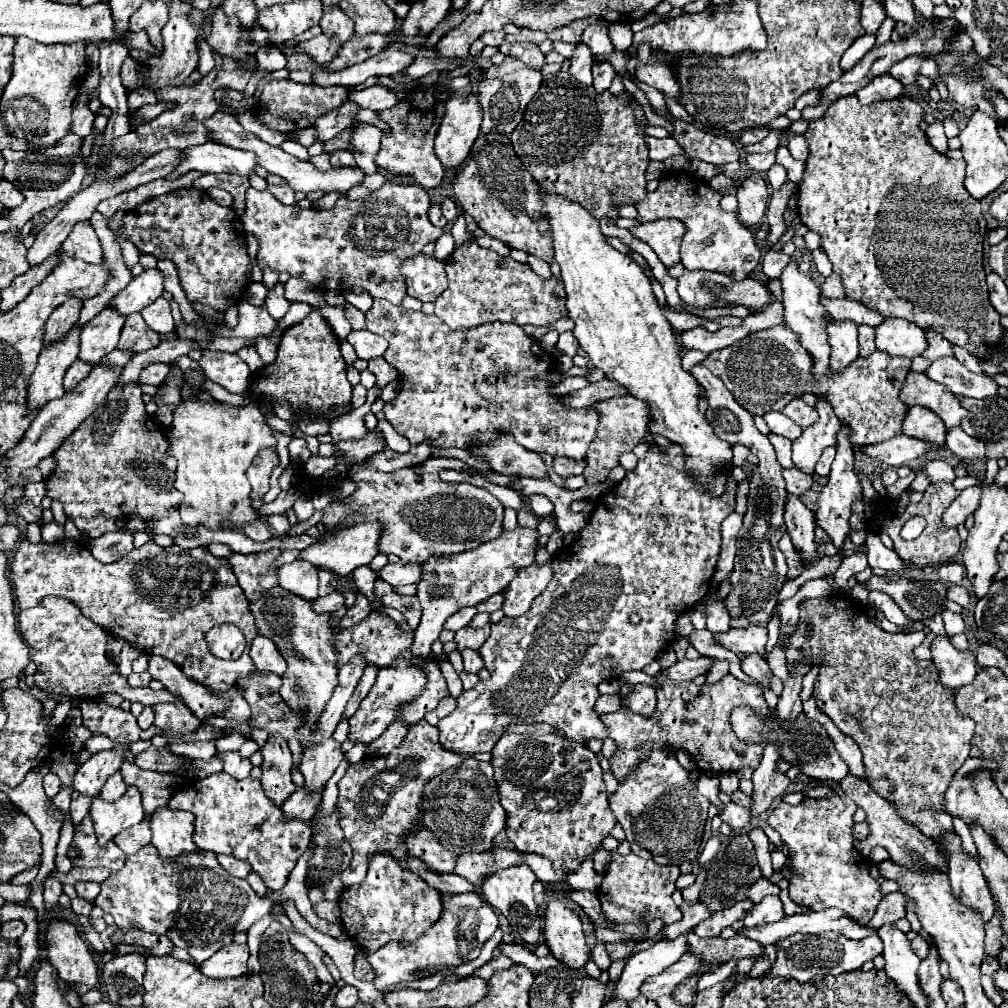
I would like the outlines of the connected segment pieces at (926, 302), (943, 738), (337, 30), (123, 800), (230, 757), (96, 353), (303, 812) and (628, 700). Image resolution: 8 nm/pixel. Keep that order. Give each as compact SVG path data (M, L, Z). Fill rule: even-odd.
M842 96L838 98L820 120L810 122L806 130L806 140L810 144L810 156L806 160L806 170L800 182L800 220L802 224L822 236L822 250L828 254L834 272L842 278L842 284L846 288L846 298L856 300L864 304L866 308L886 316L886 318L906 318L914 324L918 324L922 330L934 330L942 334L950 344L966 348L972 356L980 356L980 342L988 348L996 348L1002 344L1004 328L1000 324L1000 314L990 304L990 294L986 286L986 272L984 272L984 238L986 238L986 220L982 216L980 200L974 200L966 188L964 188L964 176L966 176L966 162L964 160L952 160L940 152L936 152L926 134L918 128L924 120L922 106L912 98L896 98L896 100L880 100L872 104L862 104L856 96Z
M844 594L808 598L800 604L800 622L794 634L780 642L780 648L786 654L788 672L792 674L796 670L800 658L810 658L810 664L818 666L818 676L814 682L816 704L846 736L854 738L854 742L860 746L864 754L866 782L874 792L894 802L904 820L912 822L926 836L940 842L938 836L952 830L952 816L944 810L942 798L952 782L952 774L970 754L974 722L958 714L952 702L952 690L940 684L938 670L920 670L916 666L912 650L926 638L926 634L888 634L868 618L866 610L858 602Z
M326 6L320 28L326 34L338 34L340 40L346 42L354 34L354 20L348 18L338 6Z
M128 786L128 790L120 796L120 800L106 802L102 798L94 798L90 816L94 820L94 830L100 844L106 844L118 832L138 824L144 818L142 794L136 786Z
M234 750L234 752L218 752L218 758L224 762L224 772L228 772L230 776L234 776L238 780L250 776L252 764L250 764L248 758L242 758L238 750Z
M106 306L98 316L94 316L82 328L80 358L90 364L98 364L102 356L112 352L118 346L124 320L126 316L122 316L116 308L110 306Z
M298 788L286 802L284 808L286 812L290 812L290 816L300 816L300 820L310 820L312 814L316 812L316 808L320 806L322 800L322 788L320 790L306 790L306 788Z
M638 684L628 696L622 696L622 708L650 718L656 712L656 692L650 684Z

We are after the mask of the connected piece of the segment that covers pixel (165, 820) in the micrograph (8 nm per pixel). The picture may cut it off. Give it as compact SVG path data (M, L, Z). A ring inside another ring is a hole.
M158 808L152 820L154 824L152 844L158 848L160 856L172 858L182 852L198 850L198 846L192 840L194 822L196 822L196 816L188 810Z

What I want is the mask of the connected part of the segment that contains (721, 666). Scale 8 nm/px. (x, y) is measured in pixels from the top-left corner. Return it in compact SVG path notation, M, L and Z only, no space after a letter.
M716 660L706 677L706 683L714 684L729 673L729 662Z

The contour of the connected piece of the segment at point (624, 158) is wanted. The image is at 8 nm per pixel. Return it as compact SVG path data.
M568 72L550 74L544 78L540 90L534 94L530 104L524 110L522 122L518 128L514 128L512 146L518 154L518 158L526 164L530 174L534 174L536 182L550 194L550 196L562 196L570 202L582 204L598 222L600 232L604 236L617 237L632 250L641 254L648 262L653 276L660 282L664 291L666 302L677 312L687 312L683 308L683 302L677 293L678 281L672 278L666 267L658 259L656 253L646 243L635 238L628 229L618 228L614 222L620 218L618 208L624 204L638 204L646 198L646 166L648 166L648 146L646 146L646 134L644 128L636 122L634 106L630 102L630 94L622 92L620 96L614 96L610 90L596 92L594 86L584 86L578 80L574 80Z

